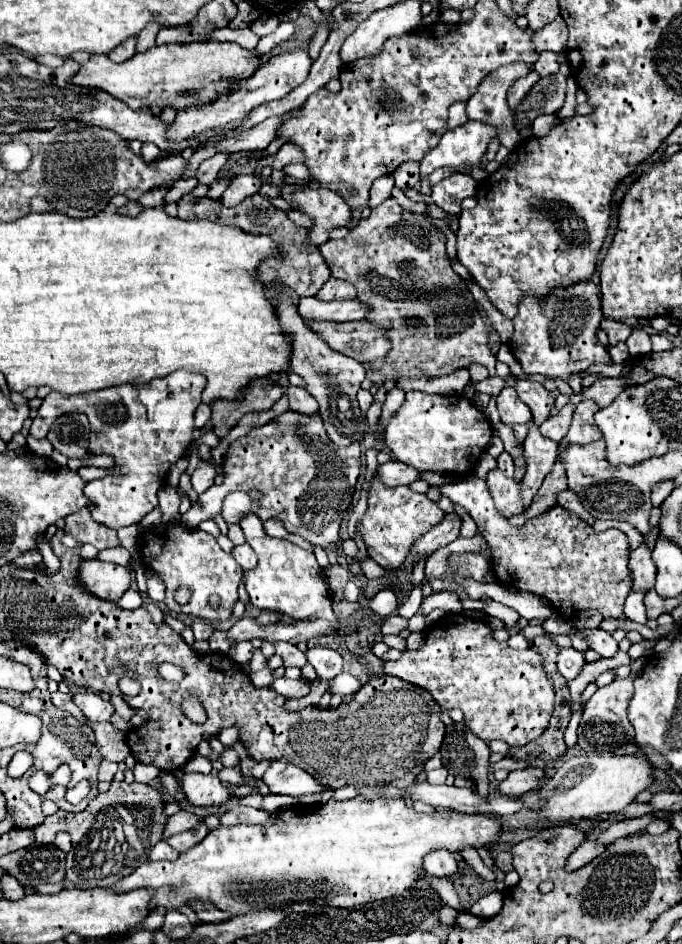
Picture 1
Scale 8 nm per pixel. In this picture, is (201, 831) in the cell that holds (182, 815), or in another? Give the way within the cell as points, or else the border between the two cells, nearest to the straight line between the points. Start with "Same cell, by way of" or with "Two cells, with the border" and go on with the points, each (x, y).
Two cells, with the border (167, 841), (171, 836), (195, 829), (199, 824), (203, 823)

